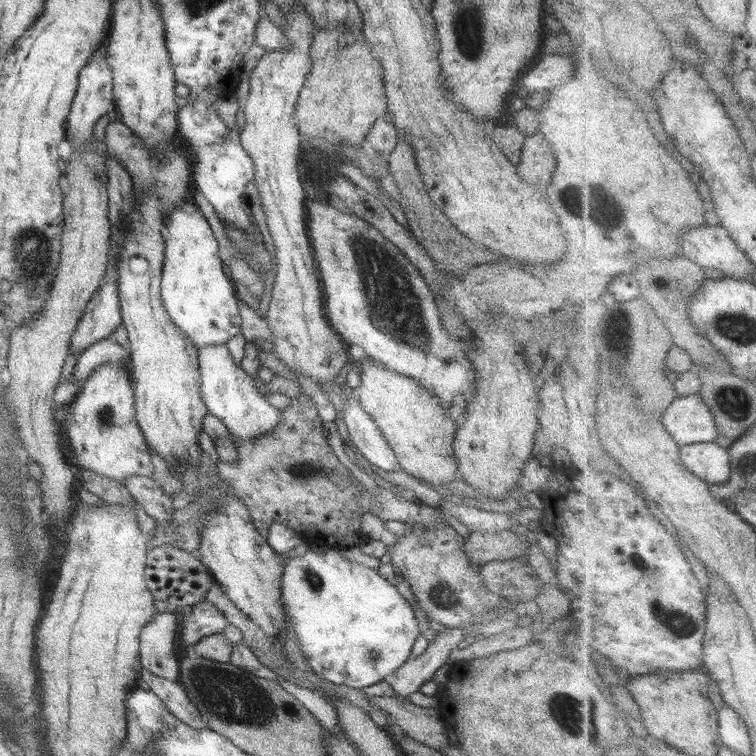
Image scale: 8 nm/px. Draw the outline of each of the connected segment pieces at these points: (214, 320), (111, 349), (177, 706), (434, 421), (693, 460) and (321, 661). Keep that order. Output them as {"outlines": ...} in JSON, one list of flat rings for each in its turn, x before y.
{"outlines":[[[178,205,178,208,174,208,174,210,170,212,170,216,166,216,166,224,164,229,164,262,161,274,161,299,163,300,167,313,171,316,171,320,174,321,174,324,178,326,182,332,184,332,188,339,190,339,190,344,194,344,194,348,200,350,200,348,208,348,208,346,220,346,220,344,226,344,229,338,241,336,242,317,240,316,239,308,236,306,236,304,238,304,238,296,236,293,235,284,229,276,224,274,224,263,220,258,220,246,218,246,218,240,216,240,214,237,214,231,212,231,210,224,208,224,206,218,196,207,196,205,192,205,192,208,194,209,194,212,184,210,182,205]],[[111,338,98,340,79,355,71,375,75,380,79,380,79,378,85,380,92,369,100,364,112,362,112,364,120,364,128,369,130,366,128,350,124,350,120,344,117,344]],[[144,667,139,670,139,678,150,686,149,691,162,700,168,711,174,714,174,717,191,728,204,729,202,713,192,703,192,699,188,697,186,690,183,690,180,682,162,678]],[[368,357,354,364,360,376,360,386,356,388,357,403,378,425,401,469,434,486,457,479,458,462,453,444,459,425,442,406,441,400,417,380,386,368]],[[716,441,682,446,681,457,694,474,712,486,732,478,734,467,730,451]],[[338,546,323,552,309,549,302,556,288,559,281,576,281,602,308,666,320,678,337,685,363,690,366,686,384,681,388,674,398,671,412,656,412,645,421,635,415,610,409,600,376,569,342,556]]]}

